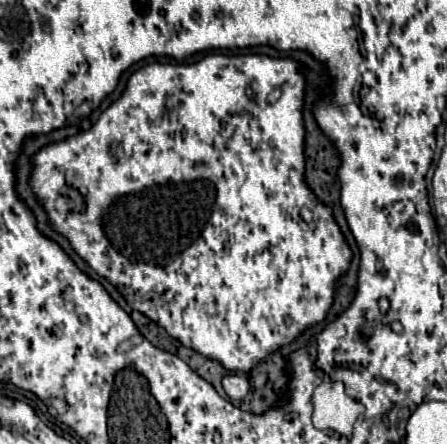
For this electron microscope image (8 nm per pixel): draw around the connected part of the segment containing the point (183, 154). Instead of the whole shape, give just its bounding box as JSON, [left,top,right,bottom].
[30,53,352,373]

